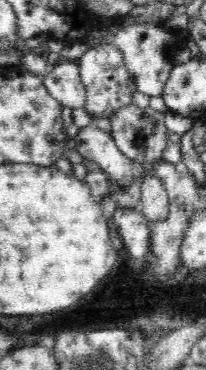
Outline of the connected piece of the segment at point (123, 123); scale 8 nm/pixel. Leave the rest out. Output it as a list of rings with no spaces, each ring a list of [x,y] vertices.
[[[134,104],[122,106],[114,116],[109,118],[112,125],[111,136],[114,138],[116,147],[124,156],[131,158],[142,166],[151,167],[158,161],[164,161],[162,152],[167,146],[169,131],[165,124],[164,114],[152,110],[152,108],[138,108]]]

